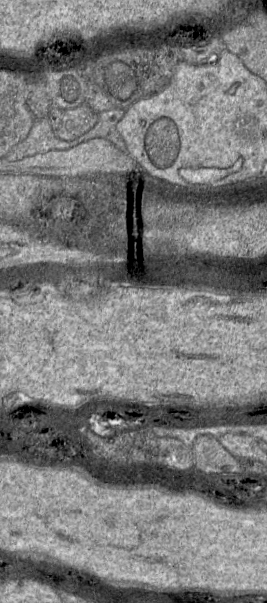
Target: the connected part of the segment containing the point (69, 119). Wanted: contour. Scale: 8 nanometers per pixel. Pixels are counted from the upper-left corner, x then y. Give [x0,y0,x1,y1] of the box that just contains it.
[55,103,98,140]

